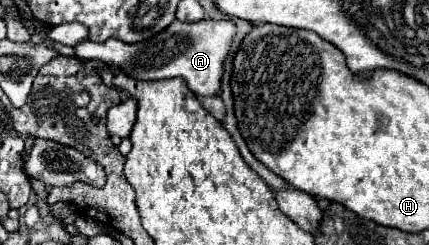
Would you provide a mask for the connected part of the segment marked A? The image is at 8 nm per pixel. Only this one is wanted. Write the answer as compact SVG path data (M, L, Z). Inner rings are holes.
M202 19L198 23L180 23L174 21L170 27L150 37L148 41L140 41L128 45L118 39L108 39L106 43L86 41L78 47L82 59L100 59L104 63L122 69L128 77L134 79L170 79L182 77L188 89L196 95L218 95L220 79L224 73L224 61L230 57L230 43L236 33L236 25L232 21L212 21Z

